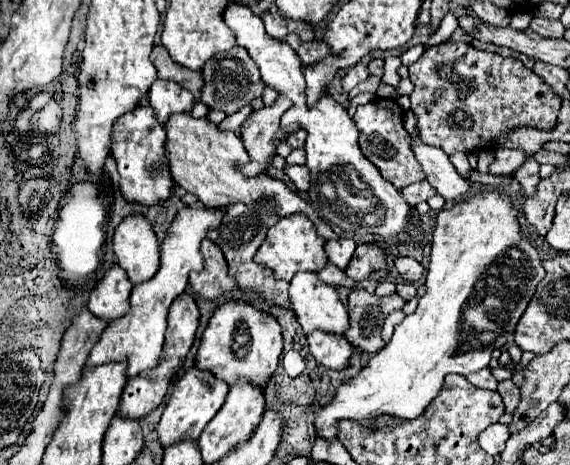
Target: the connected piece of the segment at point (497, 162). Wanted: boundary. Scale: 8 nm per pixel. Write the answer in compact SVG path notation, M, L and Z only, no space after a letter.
M498 148L496 158L490 164L490 174L510 174L524 162L524 158L526 158L526 154L522 150Z

